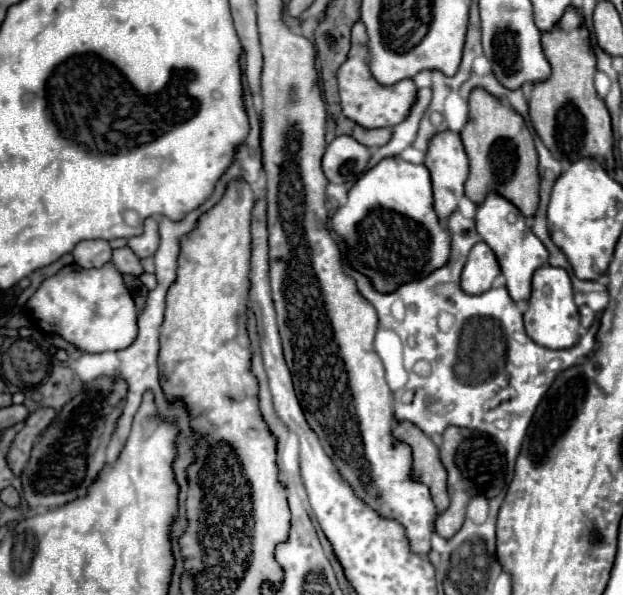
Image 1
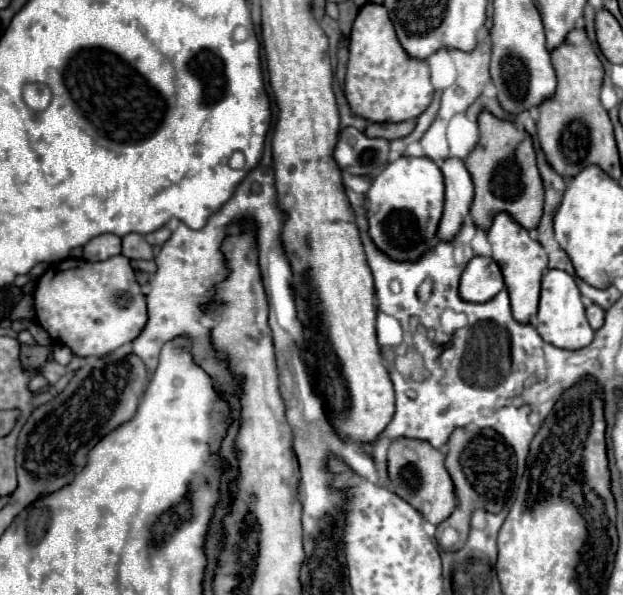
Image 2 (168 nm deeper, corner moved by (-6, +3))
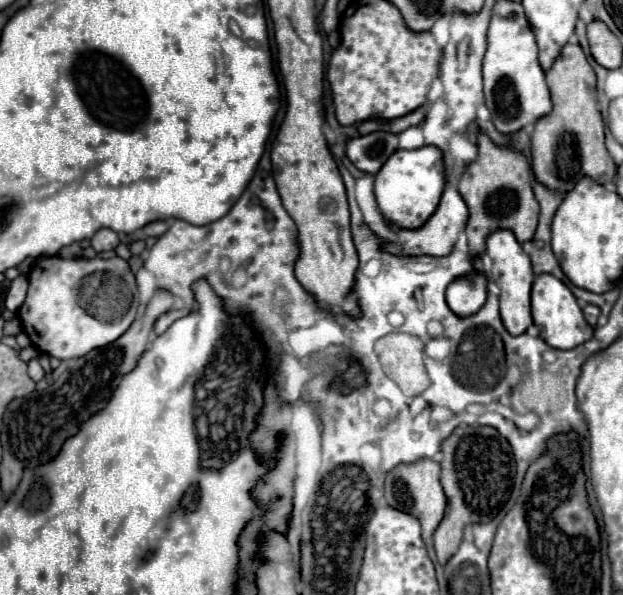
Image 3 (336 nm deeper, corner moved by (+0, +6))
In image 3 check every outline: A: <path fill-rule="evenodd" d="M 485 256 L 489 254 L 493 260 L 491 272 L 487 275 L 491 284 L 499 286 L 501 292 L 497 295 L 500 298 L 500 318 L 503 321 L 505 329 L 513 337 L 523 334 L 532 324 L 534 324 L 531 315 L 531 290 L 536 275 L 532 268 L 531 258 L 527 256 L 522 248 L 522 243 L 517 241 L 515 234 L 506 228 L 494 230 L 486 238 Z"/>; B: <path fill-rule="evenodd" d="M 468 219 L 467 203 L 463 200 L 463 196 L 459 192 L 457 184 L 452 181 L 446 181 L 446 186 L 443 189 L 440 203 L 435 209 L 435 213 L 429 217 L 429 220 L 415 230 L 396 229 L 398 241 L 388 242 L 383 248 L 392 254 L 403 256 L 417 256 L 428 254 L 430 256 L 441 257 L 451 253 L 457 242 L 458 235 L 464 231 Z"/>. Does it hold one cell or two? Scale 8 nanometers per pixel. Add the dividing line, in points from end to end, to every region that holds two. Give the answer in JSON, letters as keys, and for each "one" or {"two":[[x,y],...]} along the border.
{"A":"one","B":"one"}

